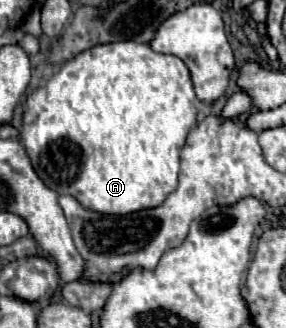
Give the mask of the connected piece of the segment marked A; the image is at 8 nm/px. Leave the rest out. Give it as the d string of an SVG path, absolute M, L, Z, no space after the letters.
M136 41L96 45L96 47L88 49L88 51L82 51L74 59L66 61L50 77L50 81L44 87L40 87L32 95L28 95L28 99L26 99L26 111L24 111L24 125L22 125L20 137L22 137L22 143L26 147L28 157L32 161L34 171L38 173L38 177L52 191L56 191L58 195L72 195L72 197L76 197L80 201L80 205L90 207L92 211L98 211L98 213L126 215L126 213L134 213L134 211L158 207L166 199L166 195L170 195L174 191L174 187L178 187L180 149L184 147L186 135L196 125L196 101L198 99L196 99L194 87L190 83L190 71L186 71L186 65L182 63L182 59L178 59L174 55L156 53L148 45L142 45L142 43L136 43Z

